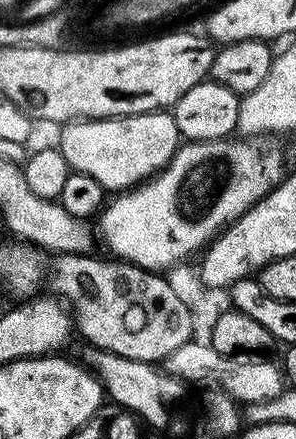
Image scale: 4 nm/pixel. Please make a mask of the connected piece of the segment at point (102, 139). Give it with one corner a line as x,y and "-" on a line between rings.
166,110
144,115
122,115
119,119
85,119
72,121
62,128
57,140
59,152
71,166
111,193
122,193
158,176
175,151
181,146
181,136
174,114

